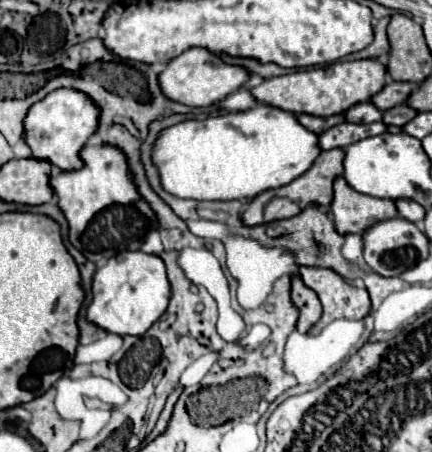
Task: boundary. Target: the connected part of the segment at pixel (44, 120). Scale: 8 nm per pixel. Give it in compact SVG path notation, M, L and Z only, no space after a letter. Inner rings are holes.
M77 89L51 91L45 99L35 103L25 117L25 135L29 147L33 149L33 157L47 159L65 171L81 169L83 159L79 157L79 151L83 149L87 139L97 131L99 115L101 111L97 103L87 93Z

